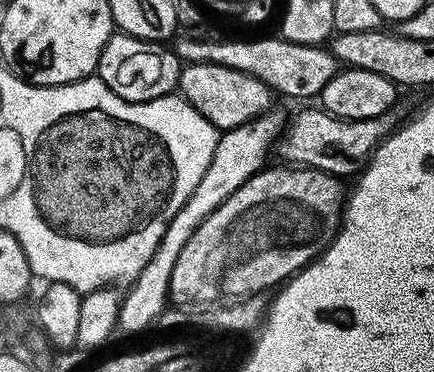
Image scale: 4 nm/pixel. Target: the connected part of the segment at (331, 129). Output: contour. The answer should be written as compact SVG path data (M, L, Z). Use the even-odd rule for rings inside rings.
M321 108L302 110L289 119L281 138L276 143L276 154L286 164L298 168L323 170L325 174L343 176L357 175L370 161L370 155L377 150L384 139L389 138L399 125L400 118L394 112L387 112L368 120L338 118Z

